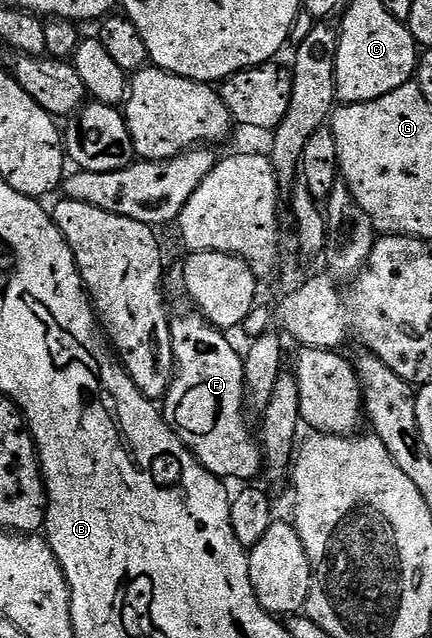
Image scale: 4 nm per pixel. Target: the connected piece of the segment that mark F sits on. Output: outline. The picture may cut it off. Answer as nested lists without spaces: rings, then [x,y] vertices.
[[[193,314],[194,316],[178,316],[173,317],[170,320],[170,349],[173,352],[174,359],[174,370],[172,373],[173,379],[171,379],[170,386],[166,390],[166,394],[164,399],[160,404],[160,411],[162,414],[163,420],[165,420],[166,424],[169,428],[174,431],[176,434],[176,438],[178,441],[182,443],[183,446],[190,453],[193,454],[195,460],[198,463],[204,465],[206,469],[208,469],[211,474],[216,477],[221,478],[223,481],[231,482],[230,480],[242,480],[238,482],[250,482],[254,475],[258,472],[258,464],[260,465],[260,444],[257,439],[254,440],[250,437],[250,428],[246,425],[246,416],[242,413],[242,407],[247,407],[248,404],[248,394],[246,391],[246,379],[244,378],[244,366],[242,365],[244,356],[241,351],[237,352],[236,349],[230,345],[230,340],[225,331],[221,328],[216,328],[214,325],[209,324],[206,321],[206,317],[201,314]]]

